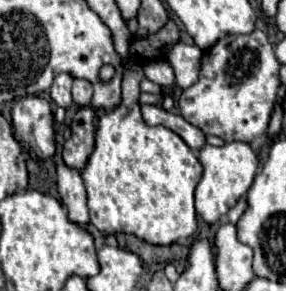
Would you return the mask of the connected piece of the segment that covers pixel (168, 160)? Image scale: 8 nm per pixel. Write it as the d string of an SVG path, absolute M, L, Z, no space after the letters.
M125 61L125 77L123 77L123 101L121 105L117 105L113 111L105 113L99 123L97 123L97 133L95 133L95 147L93 147L93 153L89 155L85 167L81 169L81 177L83 177L83 183L87 187L87 195L89 195L89 217L91 217L91 223L103 231L103 233L133 233L141 239L145 239L147 243L153 243L153 245L171 245L175 243L177 239L181 237L189 237L197 231L197 213L195 213L195 205L193 205L193 191L195 191L195 185L199 183L201 179L201 173L203 173L203 167L199 163L199 159L193 155L193 151L185 145L185 141L173 133L171 129L167 127L151 127L143 121L141 117L141 107L139 107L138 99L140 96L140 83L143 79L143 69L139 65L133 65L129 61Z

